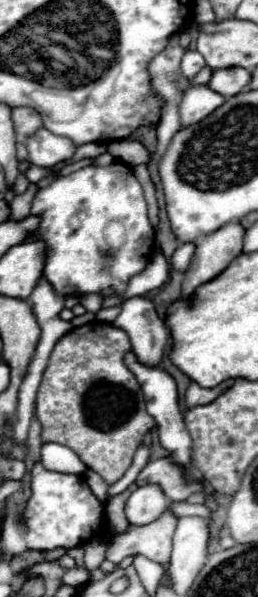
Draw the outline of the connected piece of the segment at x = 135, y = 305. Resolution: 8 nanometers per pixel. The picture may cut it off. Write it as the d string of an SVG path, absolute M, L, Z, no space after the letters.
M127 298L121 304L121 314L113 326L127 332L137 362L149 368L159 368L163 350L167 346L165 322L155 312L147 298Z

